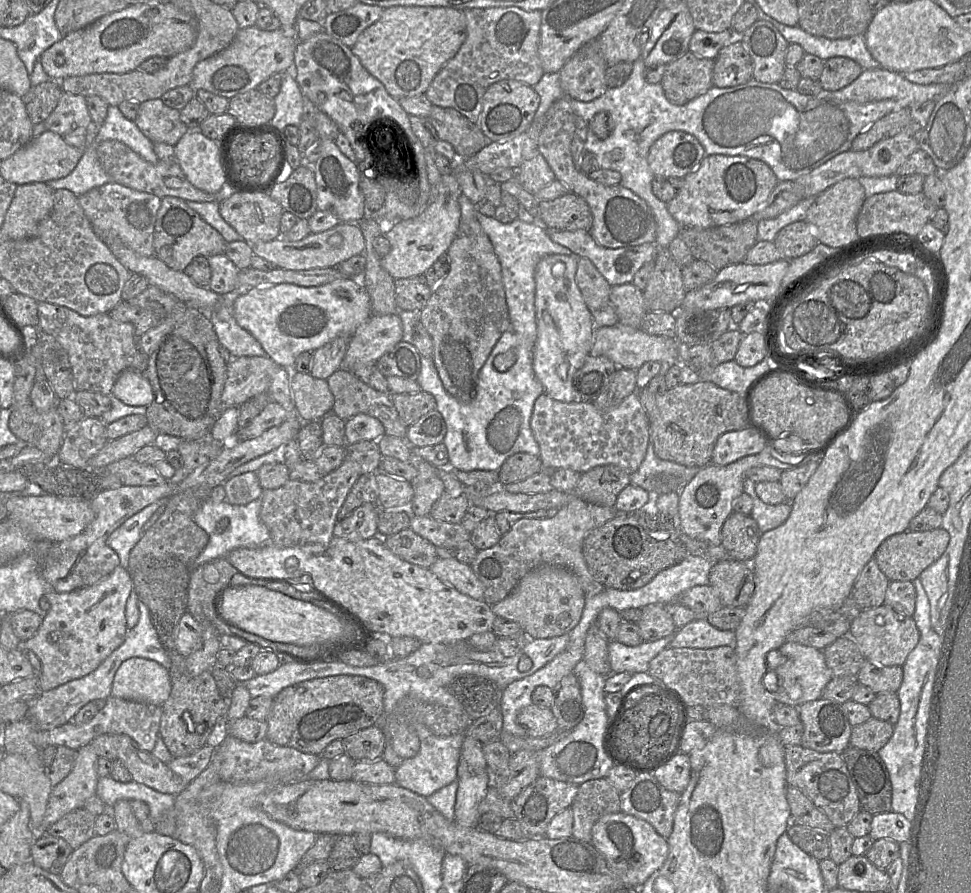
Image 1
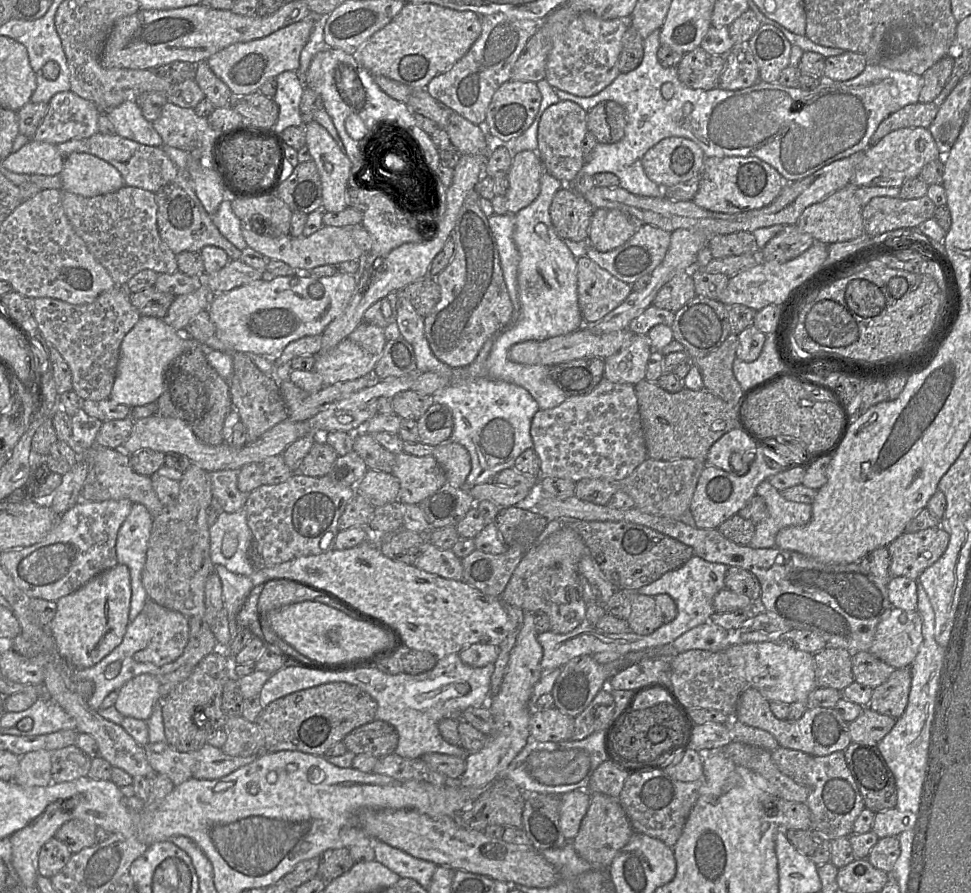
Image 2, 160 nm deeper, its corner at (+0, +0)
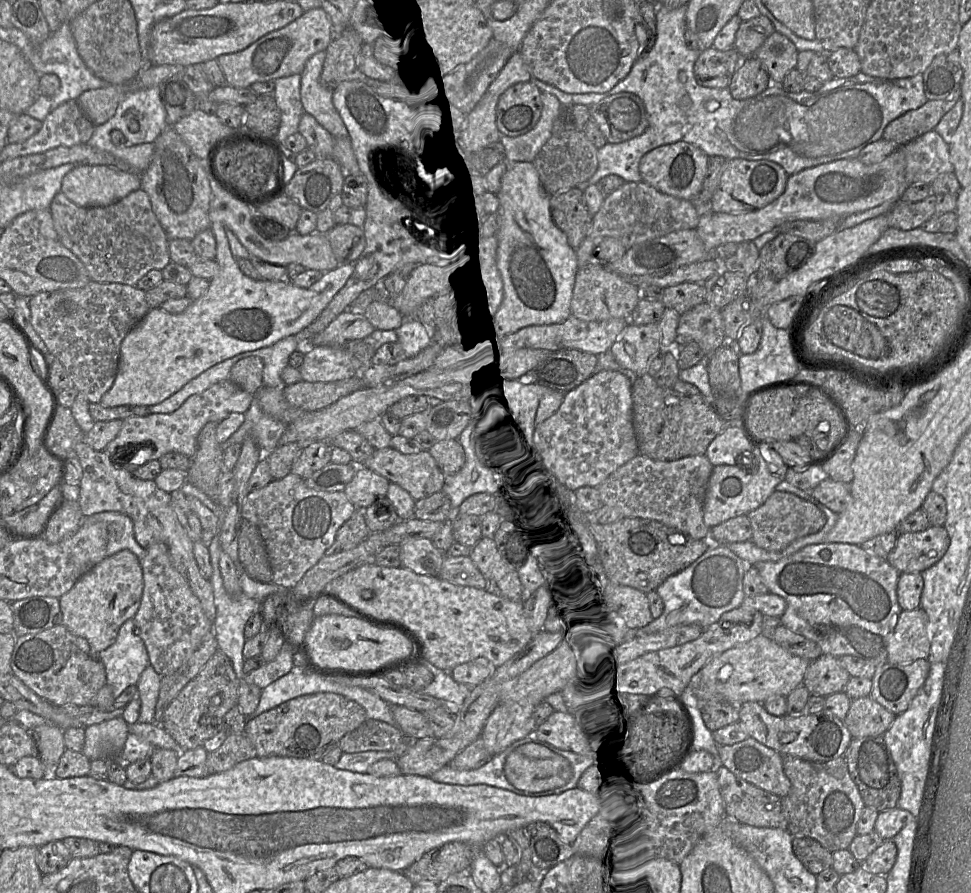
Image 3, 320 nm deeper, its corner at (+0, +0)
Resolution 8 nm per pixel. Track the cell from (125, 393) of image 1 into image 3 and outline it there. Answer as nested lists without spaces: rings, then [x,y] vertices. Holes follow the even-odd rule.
[[[212,220],[211,230],[216,239],[217,251],[215,260],[219,265],[218,274],[209,281],[208,290],[197,300],[192,300],[191,304],[183,312],[178,314],[171,314],[163,310],[161,307],[151,308],[142,318],[142,320],[133,329],[130,330],[130,332],[121,342],[116,378],[111,388],[102,396],[99,402],[103,407],[115,407],[122,405],[151,406],[154,404],[158,404],[180,390],[191,379],[219,362],[231,358],[242,352],[257,350],[263,347],[270,346],[287,336],[296,335],[298,332],[309,326],[318,318],[318,316],[327,307],[334,296],[344,287],[354,271],[354,263],[342,263],[335,269],[325,272],[325,274],[316,283],[308,288],[298,287],[294,285],[289,279],[278,281],[265,279],[254,280],[246,276],[239,268],[237,259],[231,253],[229,242],[225,233],[225,226],[222,224],[222,222],[218,220]]]

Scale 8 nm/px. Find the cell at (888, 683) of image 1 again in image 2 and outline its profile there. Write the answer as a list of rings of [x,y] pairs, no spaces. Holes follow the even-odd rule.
[[[860,651],[852,653],[854,682],[875,689],[883,684],[894,670],[894,667],[881,661],[870,652]]]

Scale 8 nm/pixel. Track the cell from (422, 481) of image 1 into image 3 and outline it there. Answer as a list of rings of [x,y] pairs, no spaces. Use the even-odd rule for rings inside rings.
[[[393,447],[375,449],[364,467],[399,485],[417,501],[442,491],[445,474],[428,450],[404,454]]]

